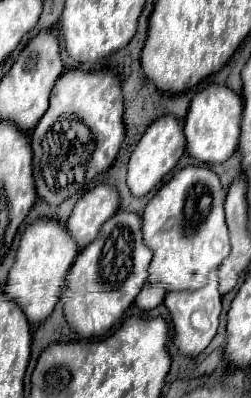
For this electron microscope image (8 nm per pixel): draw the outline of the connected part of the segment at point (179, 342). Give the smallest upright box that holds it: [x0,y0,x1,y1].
[164,271,222,357]

